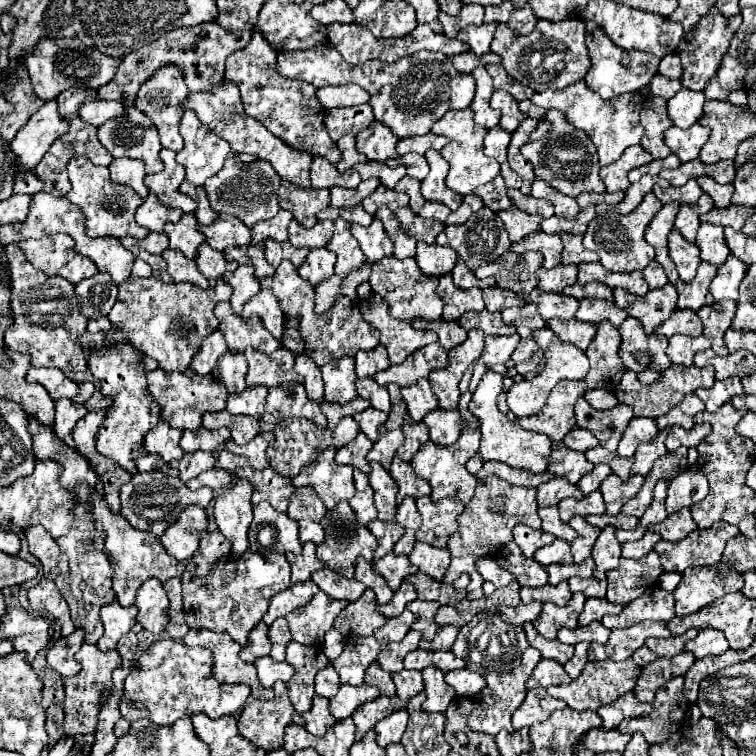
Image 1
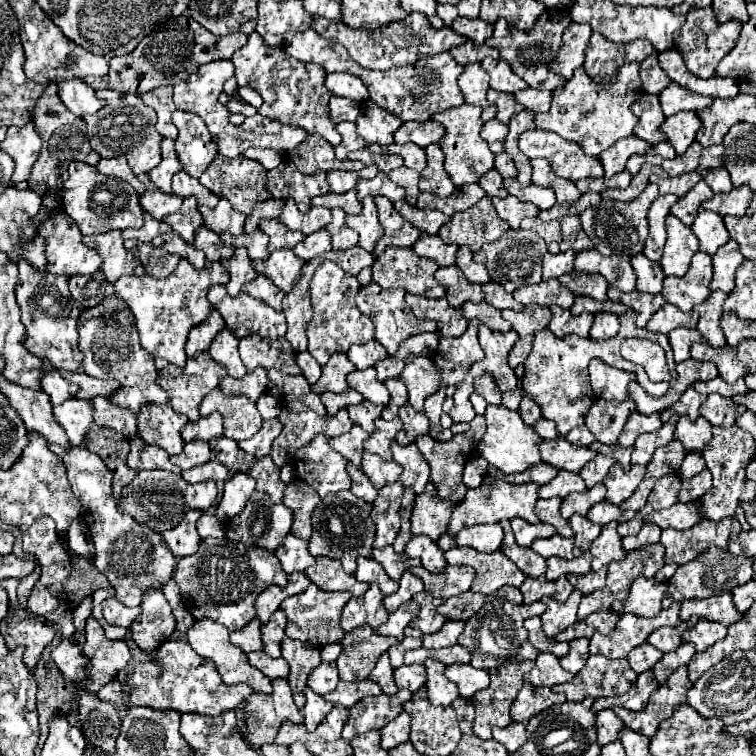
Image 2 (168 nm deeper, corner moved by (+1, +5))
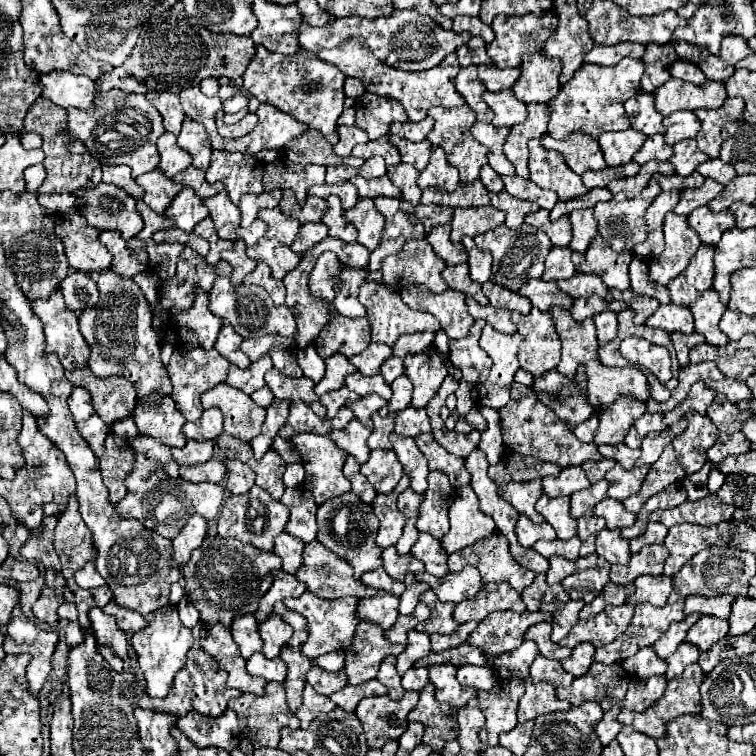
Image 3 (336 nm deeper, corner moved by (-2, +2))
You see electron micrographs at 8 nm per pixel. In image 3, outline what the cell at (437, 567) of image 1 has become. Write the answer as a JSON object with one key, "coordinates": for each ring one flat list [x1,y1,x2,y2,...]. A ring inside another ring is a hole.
{"coordinates":[[419,534,419,540,411,548,411,554,425,564,425,570,437,578,443,578,447,568,447,552,431,534]]}

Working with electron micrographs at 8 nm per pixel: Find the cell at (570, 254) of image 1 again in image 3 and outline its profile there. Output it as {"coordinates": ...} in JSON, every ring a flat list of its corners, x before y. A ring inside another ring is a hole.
{"coordinates":[[573,210,573,214,569,214,569,222,573,226,573,240,569,248,583,254,591,240,597,236,597,222,593,218,593,210]]}

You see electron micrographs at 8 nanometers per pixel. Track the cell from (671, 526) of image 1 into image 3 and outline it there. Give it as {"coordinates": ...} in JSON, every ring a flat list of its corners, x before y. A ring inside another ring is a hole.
{"coordinates":[[709,494,697,502,683,502,673,510,657,510,651,514,651,522,661,522,667,528,677,524,699,524,699,526,713,526,725,520,731,520,733,506,723,504,715,494]]}

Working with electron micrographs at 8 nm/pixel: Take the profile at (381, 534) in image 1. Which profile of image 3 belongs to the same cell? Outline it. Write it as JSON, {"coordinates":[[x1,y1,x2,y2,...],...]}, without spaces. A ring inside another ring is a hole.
{"coordinates":[[403,476,395,490,389,492,389,494,377,494,375,500,373,500,373,510,375,510,375,516,379,518,379,532,377,532,377,546,379,548,389,548,389,546,395,546,401,532,403,532,403,526,405,526,405,518,399,514,397,510,397,498,403,490,409,488,409,480,407,476]]}

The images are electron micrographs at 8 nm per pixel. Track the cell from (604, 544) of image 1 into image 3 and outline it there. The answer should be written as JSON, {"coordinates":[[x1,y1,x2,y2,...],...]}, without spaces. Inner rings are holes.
{"coordinates":[[601,530,595,540,597,554,609,564,627,564,631,558,629,542,619,536,619,530]]}

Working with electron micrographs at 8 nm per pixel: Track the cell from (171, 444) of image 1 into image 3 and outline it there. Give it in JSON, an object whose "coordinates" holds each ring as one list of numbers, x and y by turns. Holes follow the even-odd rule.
{"coordinates":[[153,392,145,398,139,398,133,410,133,420,139,428,139,434,151,436,171,448,181,448,187,442,185,434,181,432,187,420,177,410,171,396]]}

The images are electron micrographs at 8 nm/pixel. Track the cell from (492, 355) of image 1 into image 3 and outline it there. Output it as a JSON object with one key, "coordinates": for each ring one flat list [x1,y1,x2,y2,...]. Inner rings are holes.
{"coordinates":[[487,324,483,328,479,344,493,360,491,374,479,390,479,404,499,410,509,402,509,396,511,396,509,386,513,384,515,372,519,370,517,350,521,344,521,336,501,334]]}

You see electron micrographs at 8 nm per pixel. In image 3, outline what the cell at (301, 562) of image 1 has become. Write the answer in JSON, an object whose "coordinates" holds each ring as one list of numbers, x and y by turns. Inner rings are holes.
{"coordinates":[[287,532,279,534,275,538,275,548,273,552,277,556,281,556,283,560,283,570,289,572,289,574,295,574,297,572,297,566,301,566,301,554,303,554,303,548,305,548,305,542,289,536]]}

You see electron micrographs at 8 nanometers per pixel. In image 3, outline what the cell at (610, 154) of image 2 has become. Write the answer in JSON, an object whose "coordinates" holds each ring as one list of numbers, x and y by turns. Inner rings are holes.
{"coordinates":[[629,128,625,132,605,132,599,136,599,146,603,150,607,166,627,164,633,154,637,154,645,142,645,134]]}

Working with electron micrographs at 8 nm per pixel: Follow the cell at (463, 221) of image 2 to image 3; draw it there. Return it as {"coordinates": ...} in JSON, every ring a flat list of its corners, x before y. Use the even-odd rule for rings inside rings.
{"coordinates":[[485,206,485,208,455,208,451,220,451,238,453,242,461,242,465,236,475,238,477,234,485,234,495,230,505,222,505,212]]}

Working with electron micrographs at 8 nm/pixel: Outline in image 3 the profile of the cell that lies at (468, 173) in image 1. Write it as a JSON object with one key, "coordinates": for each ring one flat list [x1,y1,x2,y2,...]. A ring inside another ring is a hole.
{"coordinates":[[467,104,459,106,459,108,431,108,429,116,435,120,435,126,431,130,431,134,427,136,427,140,433,146,441,146,447,154,447,162,459,170,459,182,461,184,469,184,475,182,479,178,479,170,487,164,487,150,485,146,481,146,471,134,471,126,477,122,477,114,473,114,473,110,469,110]]}

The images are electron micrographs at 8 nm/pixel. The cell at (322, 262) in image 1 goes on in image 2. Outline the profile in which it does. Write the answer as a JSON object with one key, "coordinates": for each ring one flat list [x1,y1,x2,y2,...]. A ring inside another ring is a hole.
{"coordinates":[[318,229,310,235,304,237,304,241,300,241,292,251,302,257,304,261,310,261,312,257,316,255,322,255,326,251,330,251,332,245,330,245,330,233,326,229]]}

